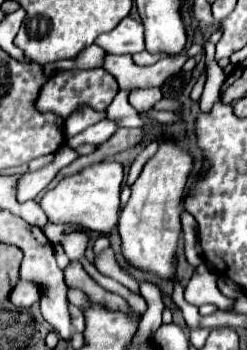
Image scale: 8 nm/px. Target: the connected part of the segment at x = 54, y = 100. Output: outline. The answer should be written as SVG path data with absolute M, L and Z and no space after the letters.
M103 67L97 69L87 69L87 71L65 71L55 75L53 79L49 79L45 83L45 87L41 89L41 95L37 99L37 109L41 113L57 113L59 117L67 119L79 105L89 105L95 111L105 111L105 107L111 103L111 99L117 95L117 81L111 73L107 73Z

